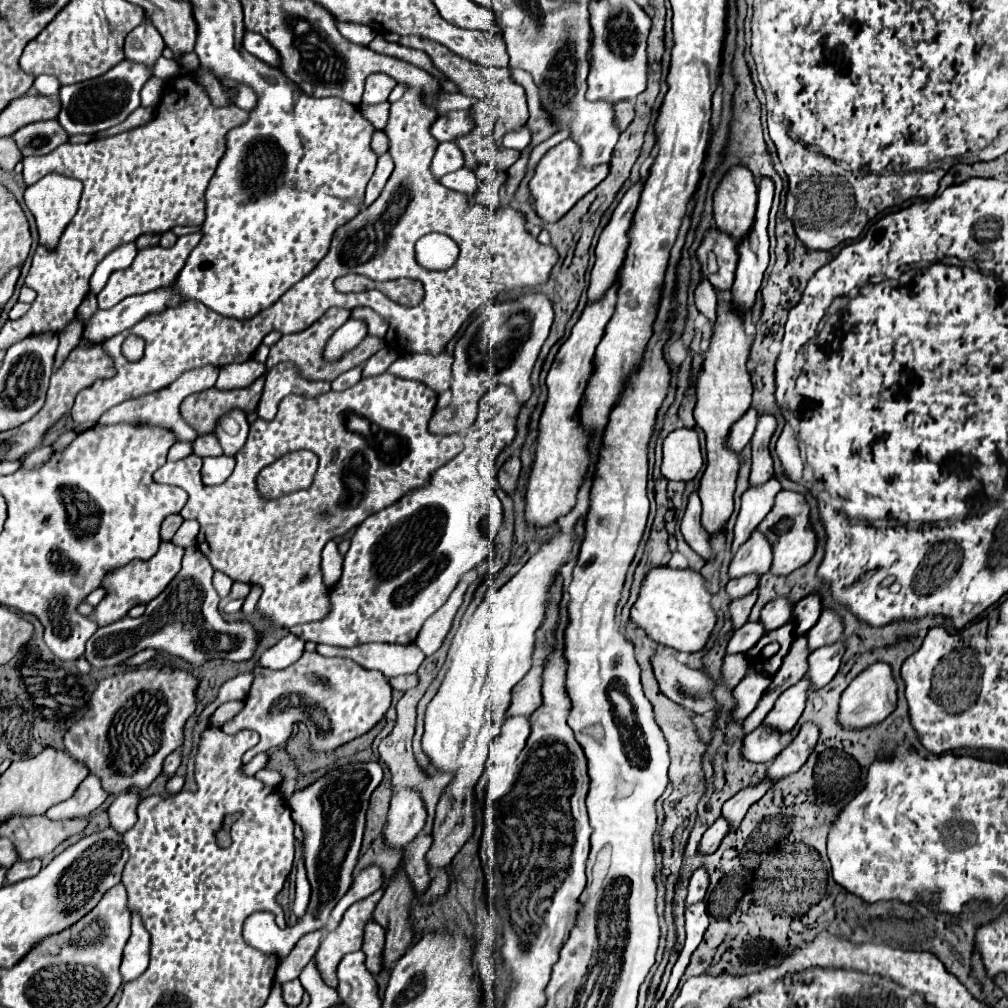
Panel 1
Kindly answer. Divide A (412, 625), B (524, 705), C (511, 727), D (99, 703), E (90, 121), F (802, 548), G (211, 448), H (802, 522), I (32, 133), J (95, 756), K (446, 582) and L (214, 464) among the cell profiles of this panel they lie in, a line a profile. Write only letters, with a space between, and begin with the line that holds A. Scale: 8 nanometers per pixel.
A K
B
C
D J
E
F H
G
I
L

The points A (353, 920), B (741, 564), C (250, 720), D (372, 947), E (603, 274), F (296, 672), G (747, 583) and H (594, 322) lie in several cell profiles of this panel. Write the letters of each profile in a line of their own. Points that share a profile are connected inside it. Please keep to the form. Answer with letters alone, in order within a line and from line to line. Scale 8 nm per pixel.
A
B
C F
D
E
G
H

